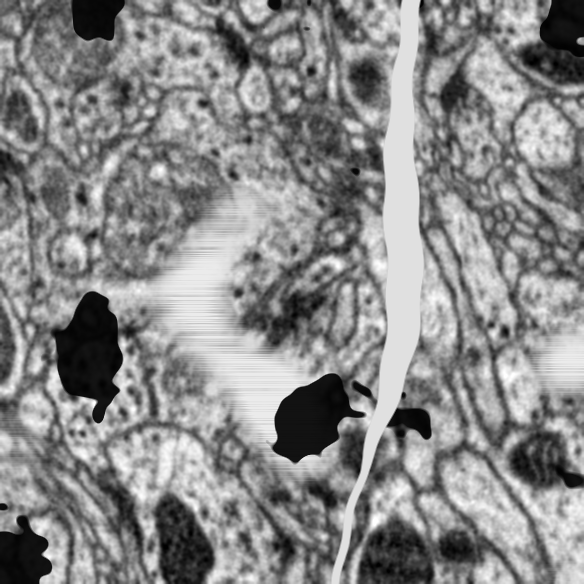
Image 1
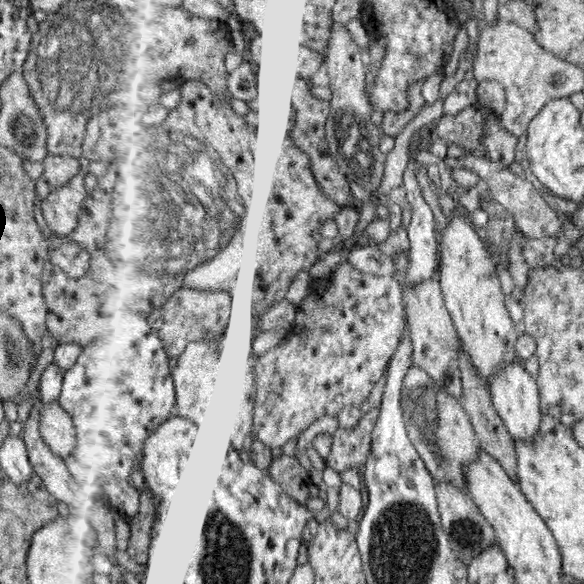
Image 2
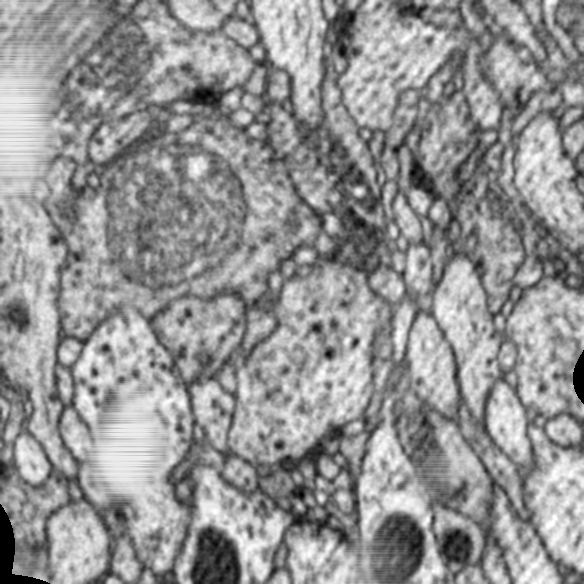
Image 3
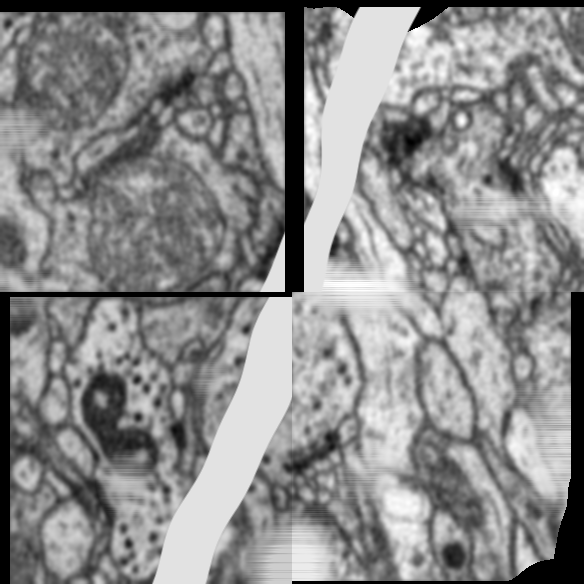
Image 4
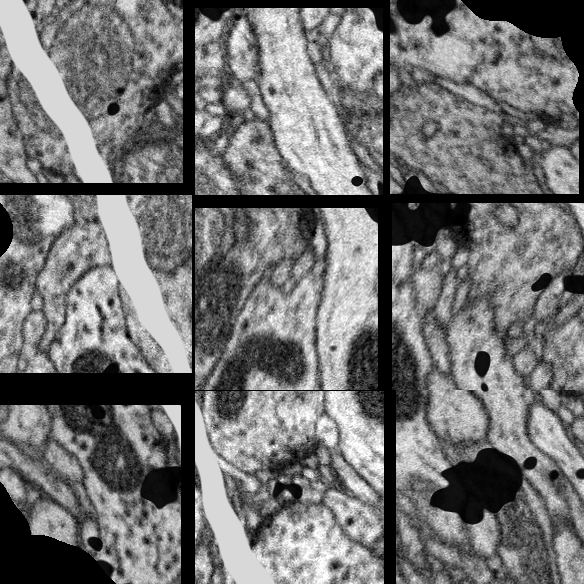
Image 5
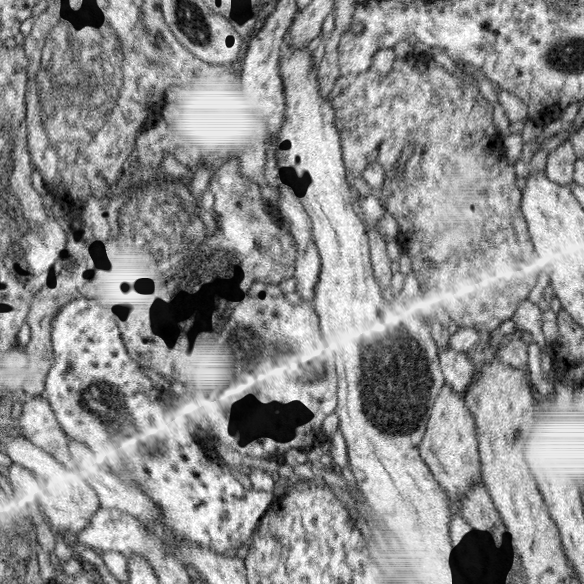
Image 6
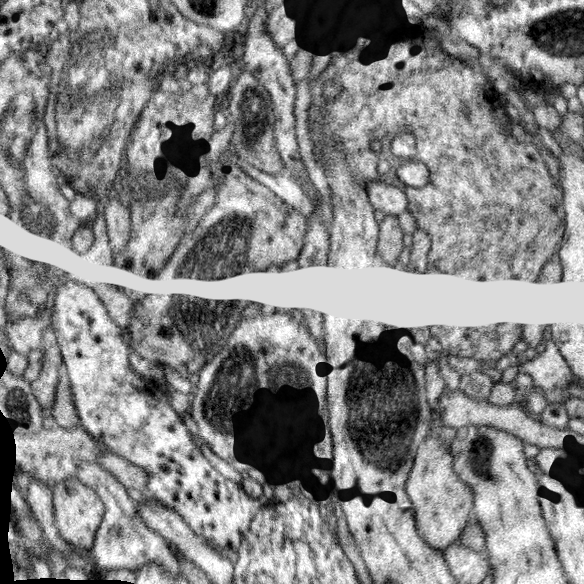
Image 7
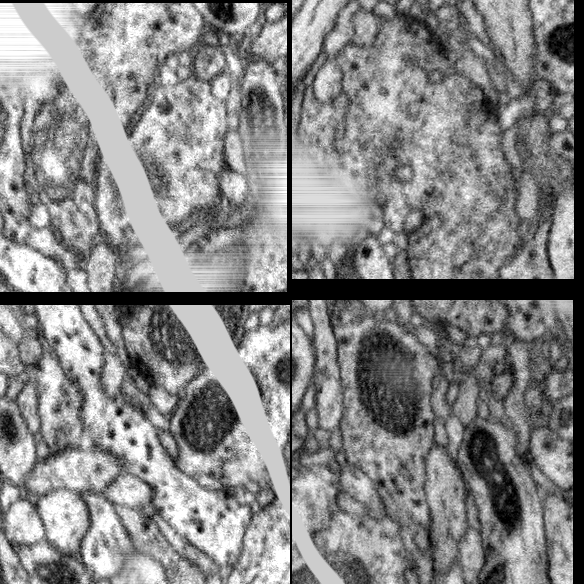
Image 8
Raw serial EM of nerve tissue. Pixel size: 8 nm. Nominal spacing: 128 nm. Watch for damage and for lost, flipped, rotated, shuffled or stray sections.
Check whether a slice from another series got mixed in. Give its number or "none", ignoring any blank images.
none

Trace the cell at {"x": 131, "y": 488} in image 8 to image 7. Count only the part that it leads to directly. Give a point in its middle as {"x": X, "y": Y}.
{"x": 133, "y": 478}

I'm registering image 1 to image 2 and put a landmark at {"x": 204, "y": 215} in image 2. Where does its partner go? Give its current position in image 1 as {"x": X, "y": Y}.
{"x": 193, "y": 220}

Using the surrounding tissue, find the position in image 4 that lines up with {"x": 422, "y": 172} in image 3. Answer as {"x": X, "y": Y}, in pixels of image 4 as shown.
{"x": 442, "y": 176}

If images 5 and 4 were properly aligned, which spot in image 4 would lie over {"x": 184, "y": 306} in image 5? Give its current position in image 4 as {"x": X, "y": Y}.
{"x": 174, "y": 323}

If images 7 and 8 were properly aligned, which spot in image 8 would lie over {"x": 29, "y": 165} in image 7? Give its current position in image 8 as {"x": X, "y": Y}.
{"x": 8, "y": 183}

